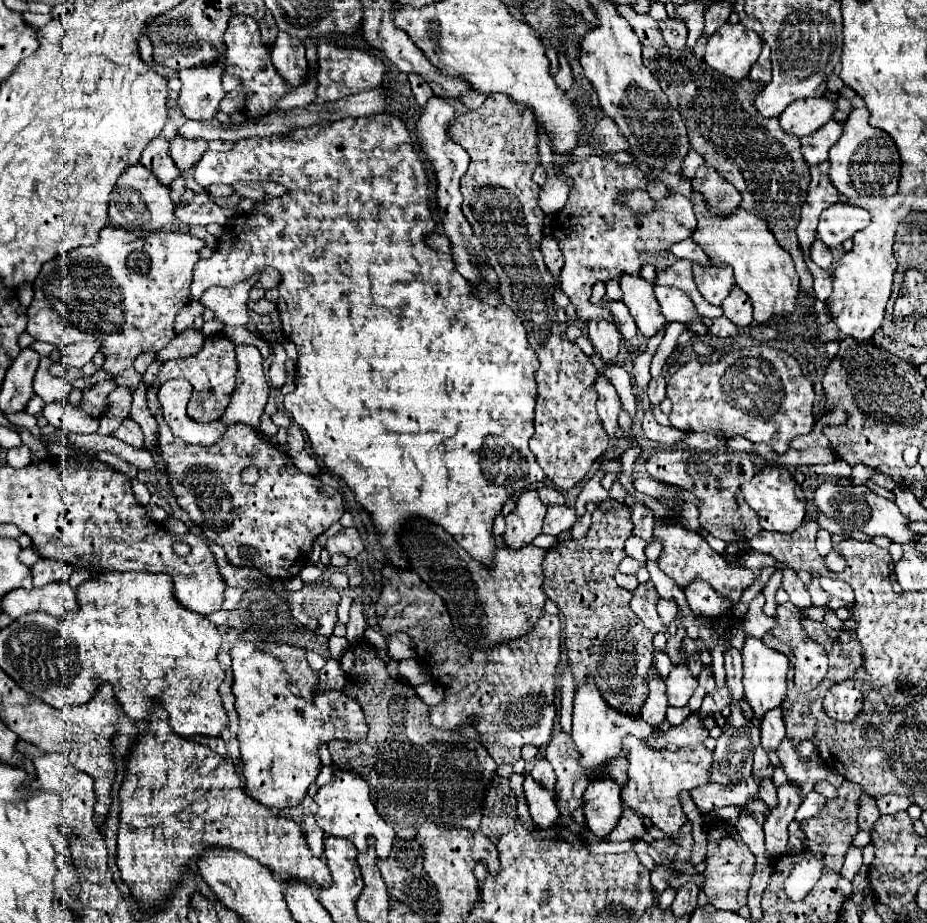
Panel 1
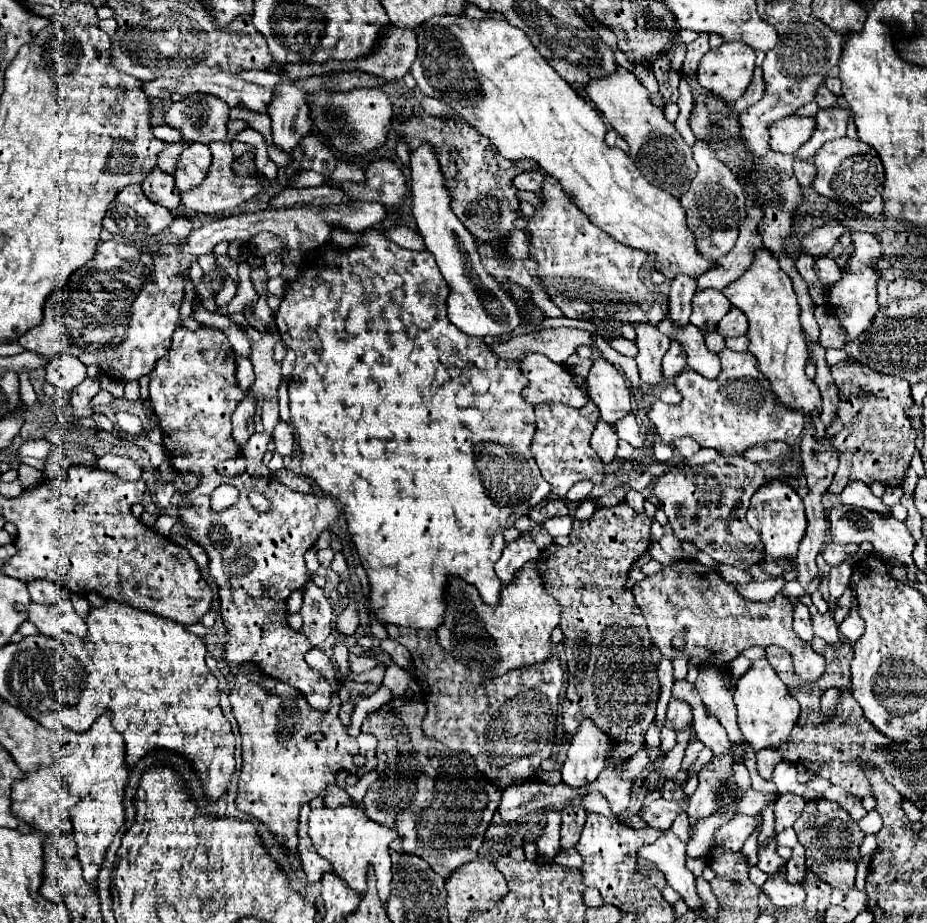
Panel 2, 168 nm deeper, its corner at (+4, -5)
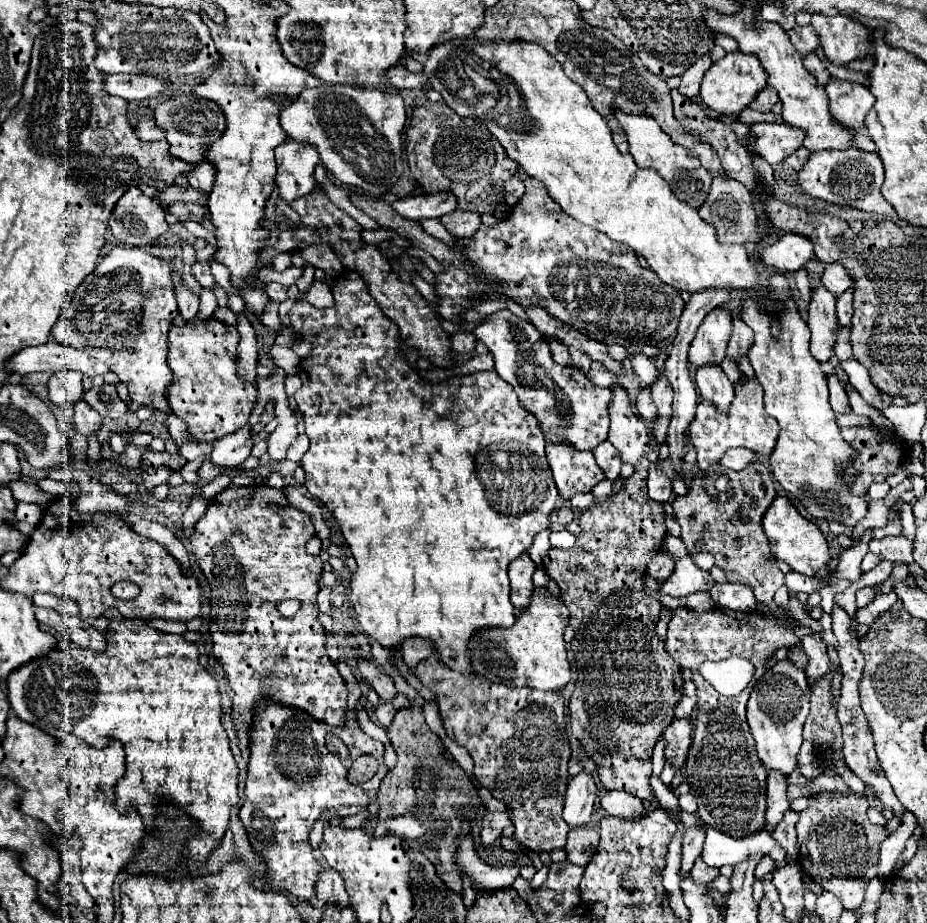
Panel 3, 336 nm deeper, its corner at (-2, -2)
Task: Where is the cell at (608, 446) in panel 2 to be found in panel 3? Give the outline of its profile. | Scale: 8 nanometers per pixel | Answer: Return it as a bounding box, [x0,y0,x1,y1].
[595,442,621,480]

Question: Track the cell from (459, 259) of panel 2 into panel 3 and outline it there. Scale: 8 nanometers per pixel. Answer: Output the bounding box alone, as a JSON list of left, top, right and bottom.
[473,310,611,450]

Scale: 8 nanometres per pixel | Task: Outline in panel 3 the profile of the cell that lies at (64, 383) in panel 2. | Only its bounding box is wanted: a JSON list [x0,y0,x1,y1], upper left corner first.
[49,370,83,406]

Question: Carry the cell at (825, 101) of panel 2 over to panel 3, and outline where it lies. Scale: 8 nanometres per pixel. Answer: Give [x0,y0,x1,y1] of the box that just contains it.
[803,56,831,86]

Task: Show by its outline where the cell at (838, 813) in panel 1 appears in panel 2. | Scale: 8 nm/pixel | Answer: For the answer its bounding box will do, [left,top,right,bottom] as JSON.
[793,799,865,895]

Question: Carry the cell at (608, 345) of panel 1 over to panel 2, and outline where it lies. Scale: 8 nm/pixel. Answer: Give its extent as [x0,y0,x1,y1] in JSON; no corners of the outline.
[587,357,631,427]

